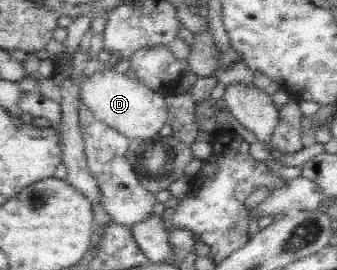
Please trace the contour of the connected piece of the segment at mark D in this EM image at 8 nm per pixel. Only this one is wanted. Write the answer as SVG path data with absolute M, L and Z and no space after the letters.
M112 70L100 71L92 75L81 88L80 101L91 109L96 119L114 128L128 141L140 140L159 143L160 130L167 124L168 108L165 99L143 85L137 79L129 79L124 74Z

